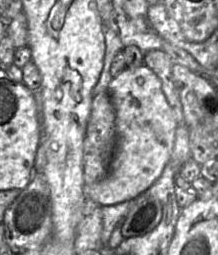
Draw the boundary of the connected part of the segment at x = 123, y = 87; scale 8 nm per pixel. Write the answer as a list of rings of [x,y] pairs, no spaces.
[[[145,64],[126,68],[109,83],[109,93],[115,110],[117,142],[114,157],[105,177],[93,184],[85,184],[85,195],[100,206],[115,205],[137,198],[161,176],[170,162],[174,148],[177,122],[162,91],[158,76]]]

